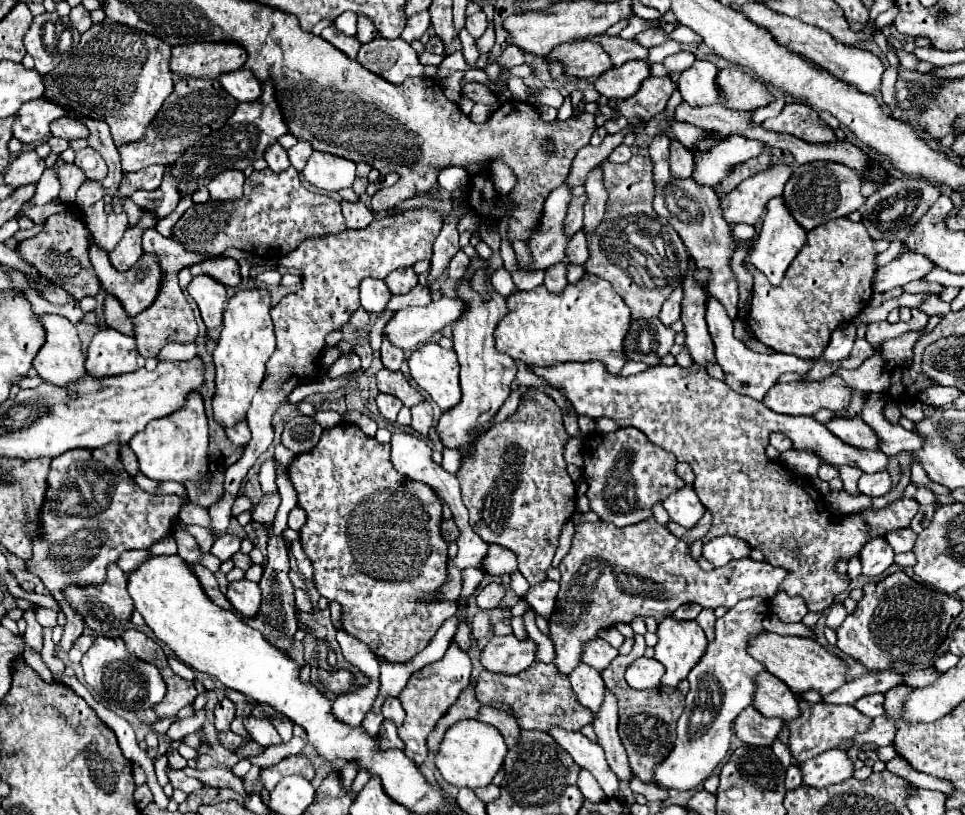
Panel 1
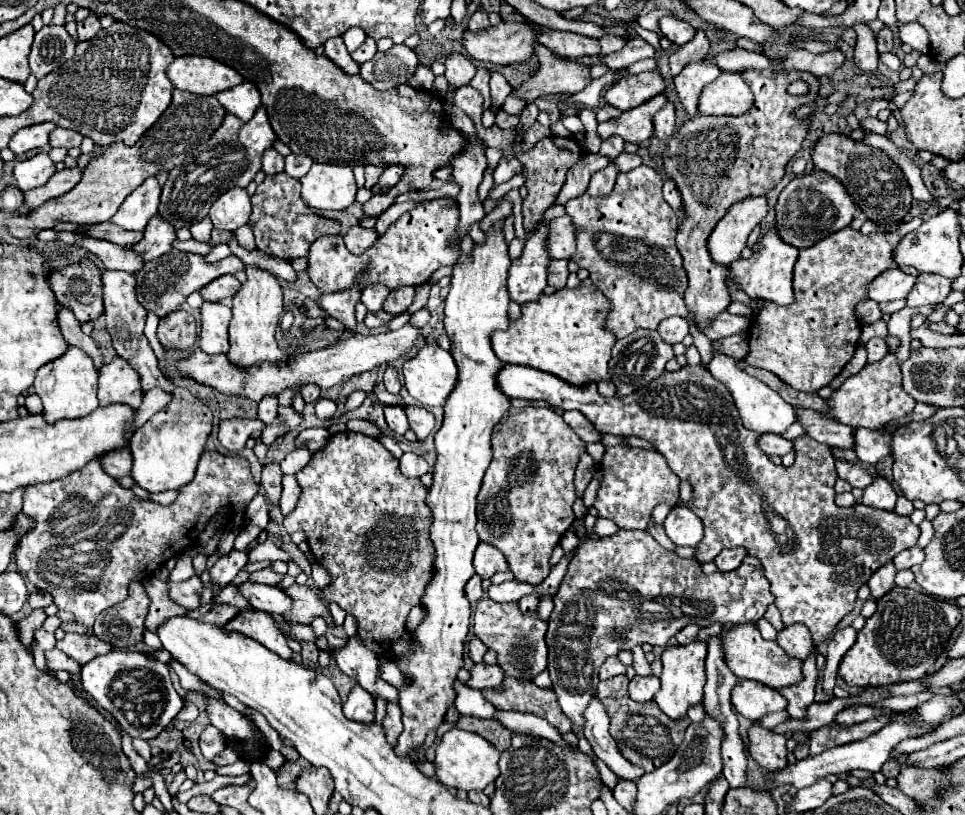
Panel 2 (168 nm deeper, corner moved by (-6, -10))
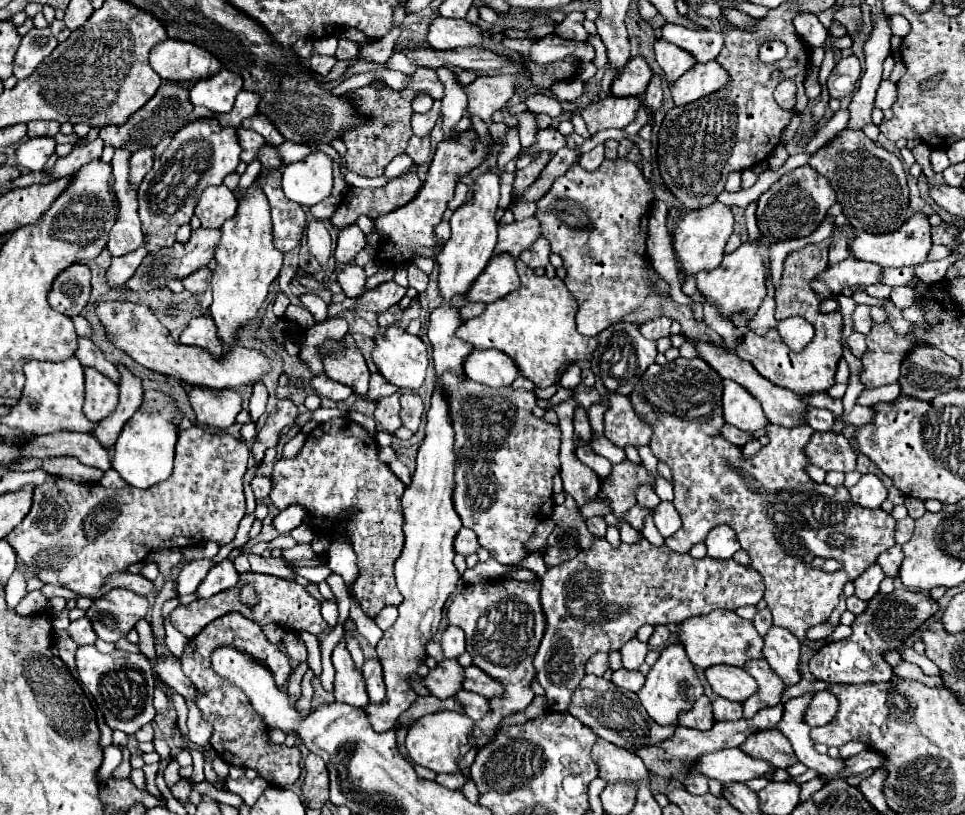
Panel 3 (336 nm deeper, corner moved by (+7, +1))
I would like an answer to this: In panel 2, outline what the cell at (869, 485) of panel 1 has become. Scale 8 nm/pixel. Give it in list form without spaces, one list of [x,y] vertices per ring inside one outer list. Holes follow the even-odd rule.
[[[874,478],[874,482],[868,488],[864,488],[862,496],[862,504],[878,510],[894,510],[896,500],[898,496],[886,478]]]

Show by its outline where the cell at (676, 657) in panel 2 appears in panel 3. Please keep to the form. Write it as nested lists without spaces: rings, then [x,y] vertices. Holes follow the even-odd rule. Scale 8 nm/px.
[[[671,643],[661,651],[657,663],[651,667],[647,675],[643,689],[637,695],[647,713],[651,715],[651,719],[655,719],[659,725],[677,723],[677,715],[689,709],[703,695],[703,685],[699,683],[699,677],[685,653],[683,643]]]

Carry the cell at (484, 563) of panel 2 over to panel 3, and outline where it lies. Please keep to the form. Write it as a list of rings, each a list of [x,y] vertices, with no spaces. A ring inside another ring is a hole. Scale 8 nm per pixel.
[[[461,527],[459,535],[455,537],[455,551],[457,551],[459,555],[467,557],[467,555],[473,555],[473,553],[477,553],[477,549],[479,549],[479,547],[481,547],[481,545],[479,545],[479,539],[477,539],[477,535],[475,535],[471,529],[465,529],[465,527]]]

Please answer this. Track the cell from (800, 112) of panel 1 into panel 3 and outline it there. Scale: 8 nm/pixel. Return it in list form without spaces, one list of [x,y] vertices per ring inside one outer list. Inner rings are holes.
[[[843,129],[809,157],[809,165],[831,181],[845,217],[859,231],[887,233],[895,231],[907,219],[909,187],[905,169],[893,153],[873,143],[863,131]]]

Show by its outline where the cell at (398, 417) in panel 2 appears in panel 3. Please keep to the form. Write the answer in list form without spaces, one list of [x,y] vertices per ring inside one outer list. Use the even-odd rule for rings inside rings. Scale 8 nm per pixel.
[[[391,395],[391,397],[385,397],[377,403],[377,409],[375,409],[375,421],[381,423],[381,427],[389,433],[393,433],[397,427],[401,427],[401,419],[399,419],[400,411],[400,395]]]

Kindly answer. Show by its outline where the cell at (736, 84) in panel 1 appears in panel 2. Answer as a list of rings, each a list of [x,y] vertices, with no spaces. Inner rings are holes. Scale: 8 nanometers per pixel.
[[[722,72],[700,92],[698,112],[702,116],[740,116],[754,104],[752,90],[738,72]]]

